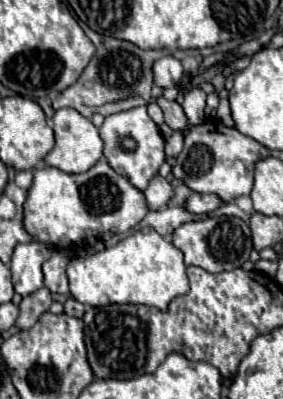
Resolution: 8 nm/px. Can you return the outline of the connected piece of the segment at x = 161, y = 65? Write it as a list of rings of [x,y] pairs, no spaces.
[[[162,57],[154,63],[154,83],[160,87],[172,87],[182,81],[184,77],[184,67],[178,59],[174,57]]]

